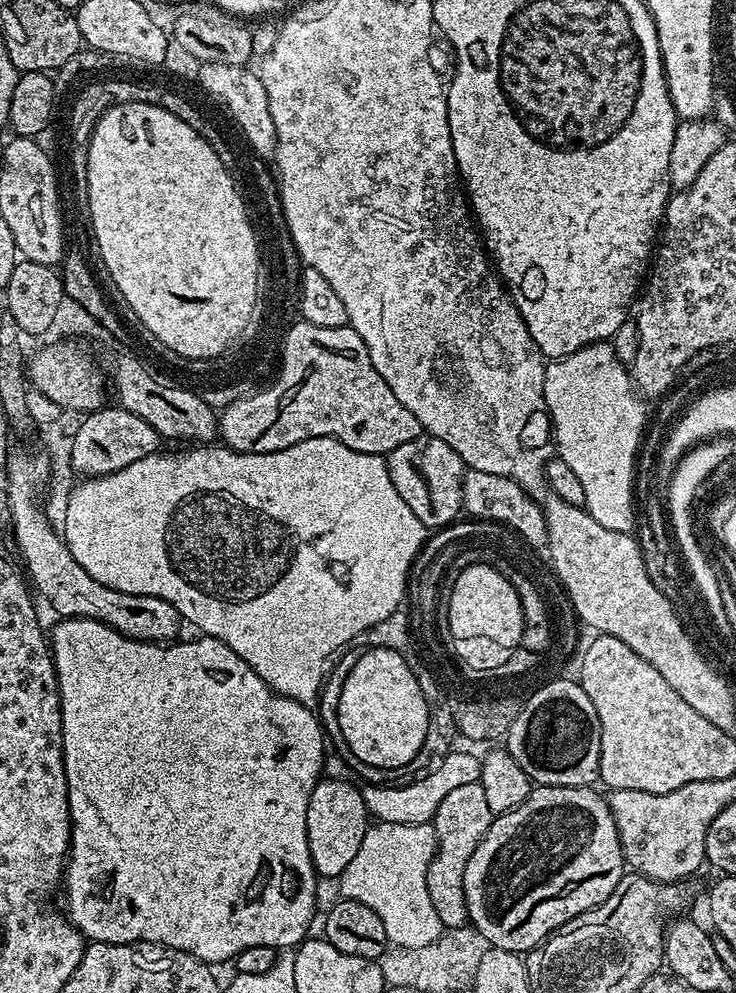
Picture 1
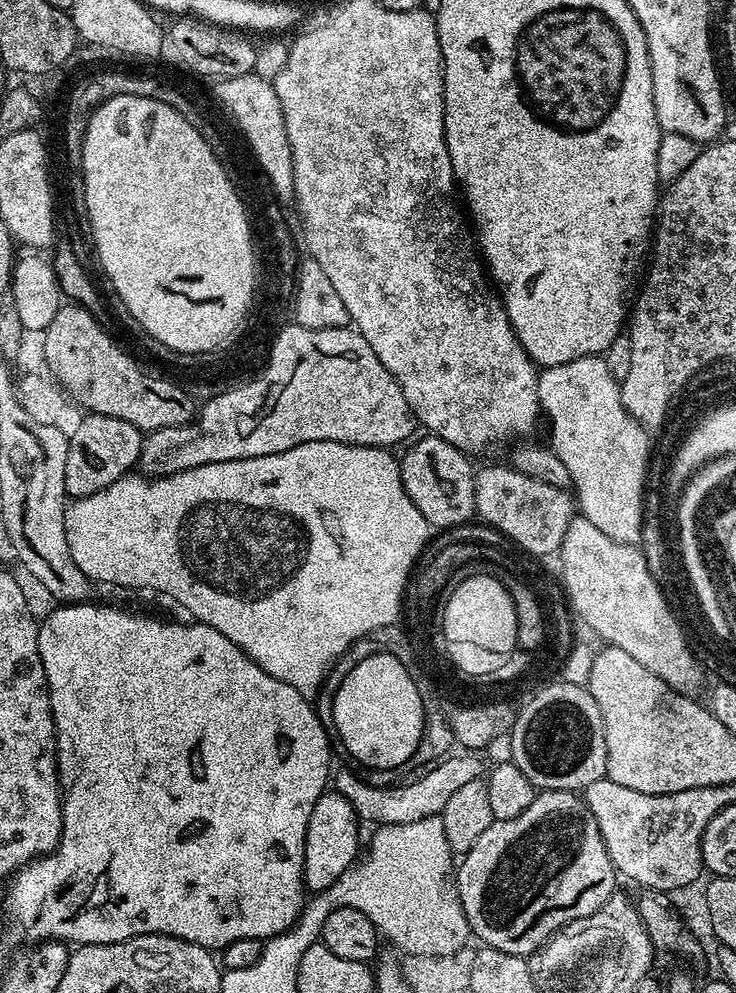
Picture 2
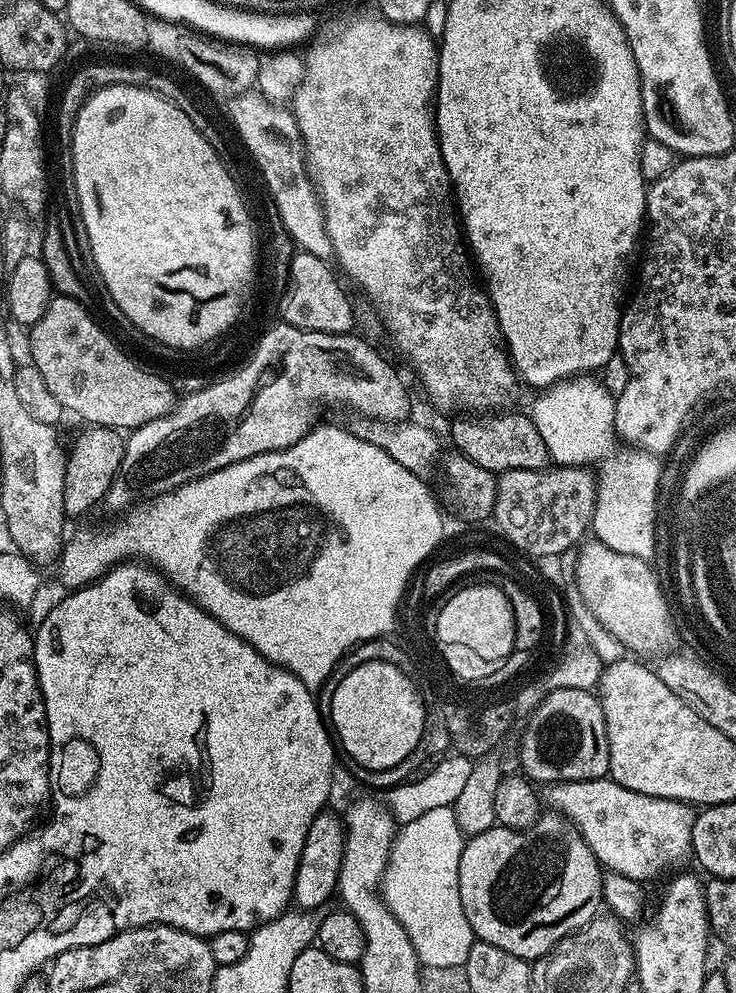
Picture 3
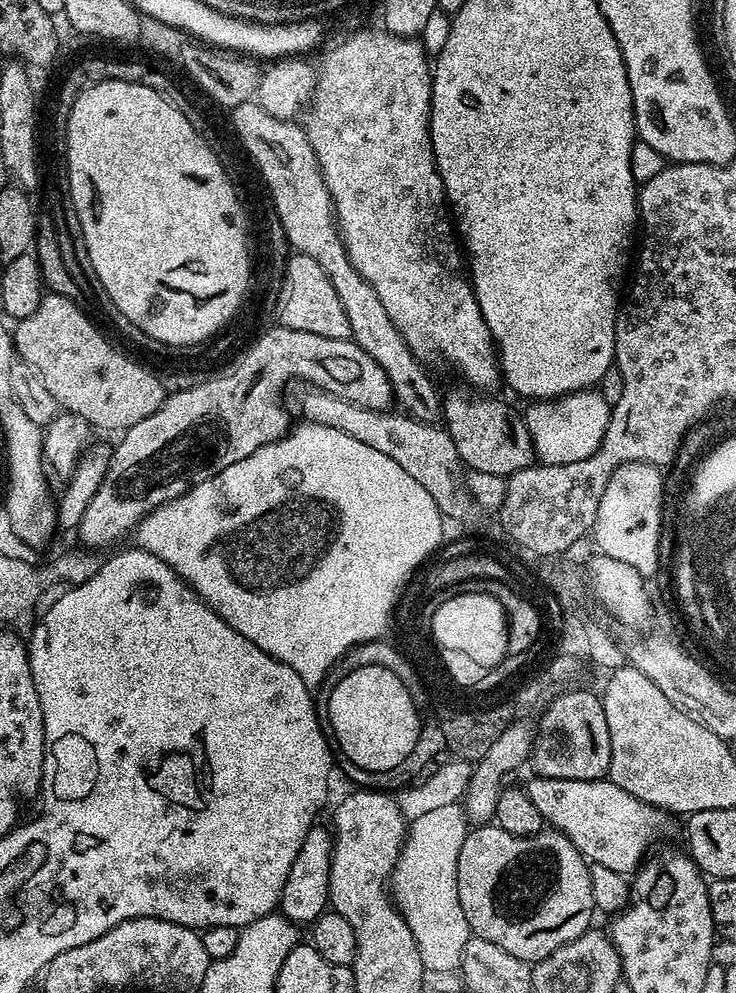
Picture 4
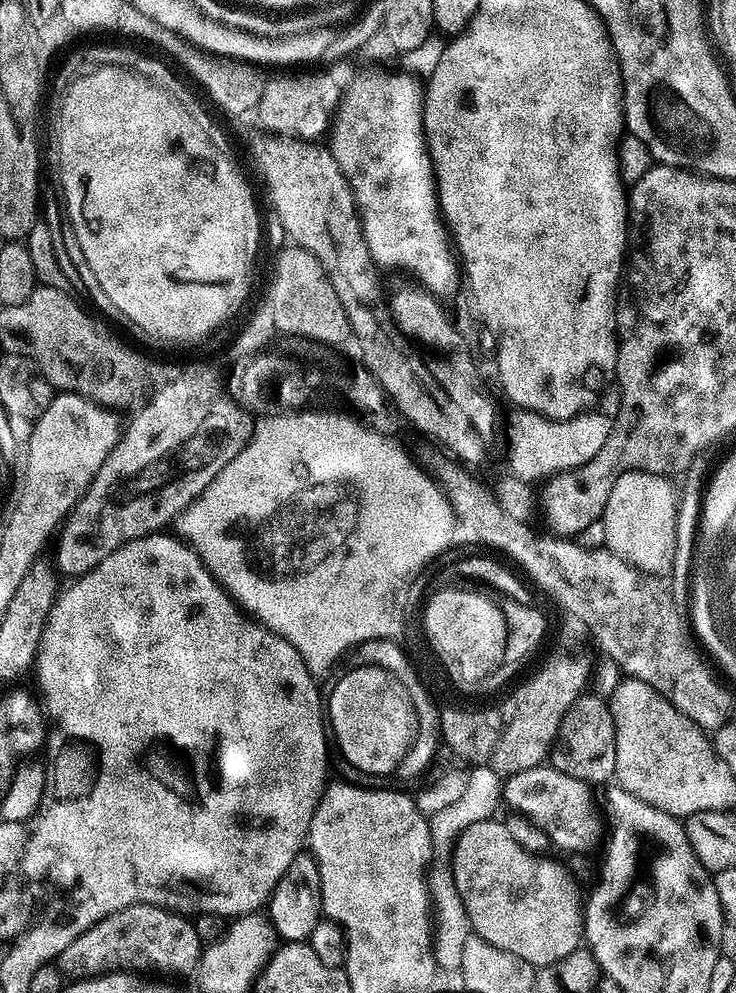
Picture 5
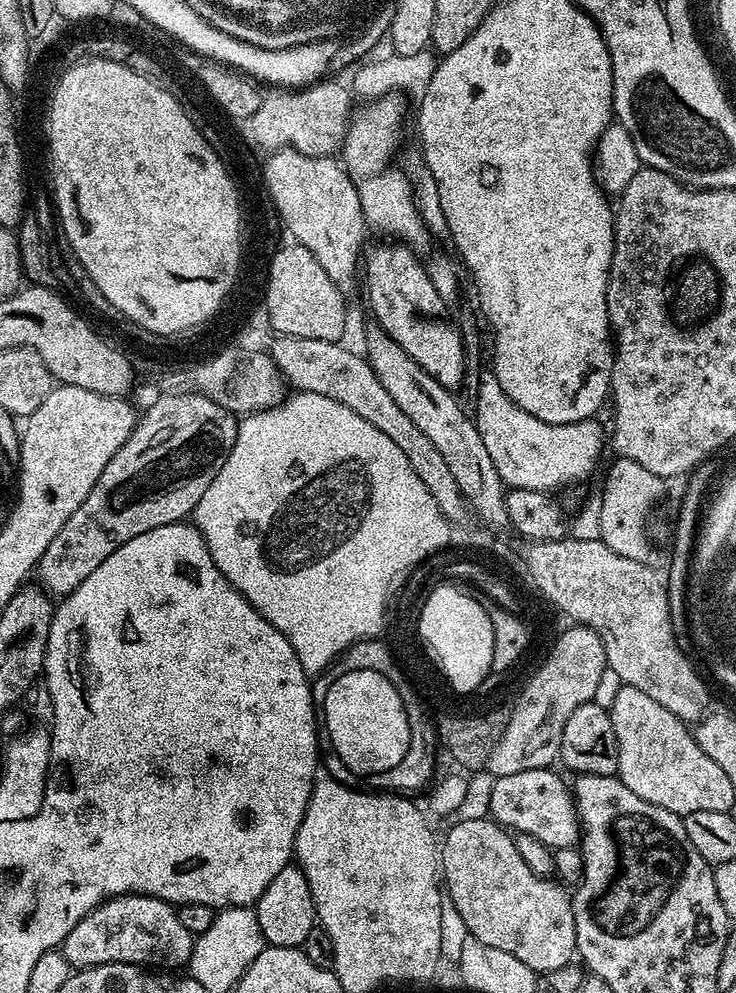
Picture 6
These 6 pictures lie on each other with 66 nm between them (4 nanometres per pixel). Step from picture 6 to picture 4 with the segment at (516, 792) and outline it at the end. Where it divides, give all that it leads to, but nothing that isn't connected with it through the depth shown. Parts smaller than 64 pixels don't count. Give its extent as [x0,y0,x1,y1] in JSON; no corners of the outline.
[526,775,673,873]

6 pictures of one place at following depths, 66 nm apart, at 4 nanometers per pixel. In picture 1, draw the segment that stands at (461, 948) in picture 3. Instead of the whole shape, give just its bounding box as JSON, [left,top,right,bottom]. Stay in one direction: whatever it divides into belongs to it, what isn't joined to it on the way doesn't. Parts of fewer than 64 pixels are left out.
[338,823,445,948]

